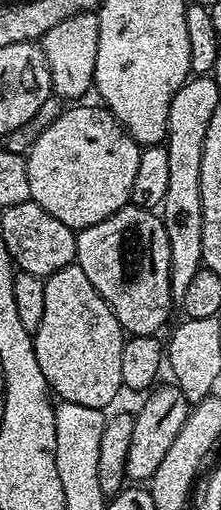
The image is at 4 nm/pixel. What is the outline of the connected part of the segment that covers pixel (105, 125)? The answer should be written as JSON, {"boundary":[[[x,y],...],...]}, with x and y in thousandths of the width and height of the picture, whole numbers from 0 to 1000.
{"boundary":[[[376,204],[290,212],[267,231],[172,255],[113,308],[136,392],[344,453],[493,429],[584,400],[638,290],[480,210]]]}

